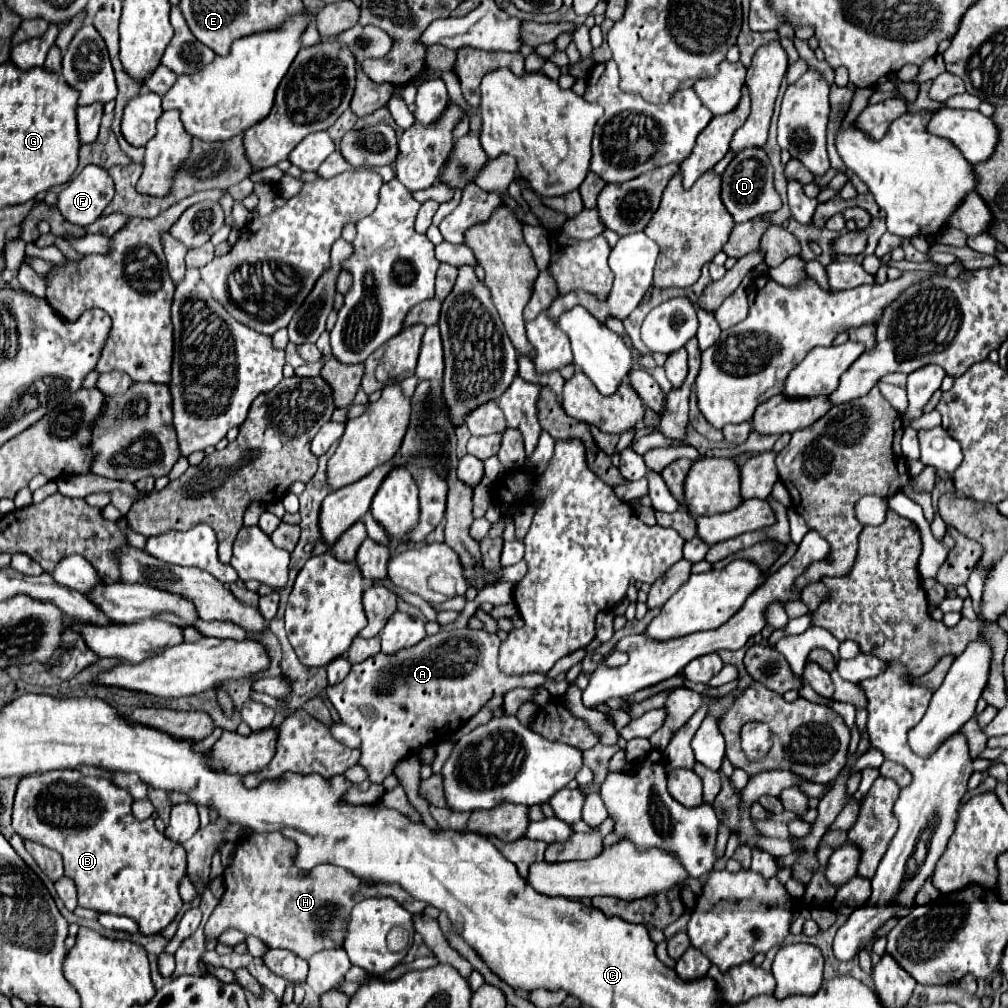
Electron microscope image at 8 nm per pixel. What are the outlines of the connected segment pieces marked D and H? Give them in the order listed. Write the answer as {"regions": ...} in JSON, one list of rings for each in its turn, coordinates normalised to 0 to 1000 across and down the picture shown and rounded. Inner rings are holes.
{"regions":[[[[757,148],[733,150],[717,170],[715,180],[717,180],[717,188],[715,188],[717,203],[725,211],[729,221],[739,221],[775,207],[775,195],[769,189],[769,182],[767,182],[767,166]]],[[[249,826],[239,832],[229,858],[221,866],[223,886],[203,918],[205,930],[217,930],[225,920],[233,920],[243,928],[253,928],[267,941],[287,941],[305,953],[314,943],[340,938],[348,900],[356,892],[390,890],[398,894],[406,906],[418,906],[424,900],[424,896],[412,894],[396,878],[362,876],[334,858],[316,858],[309,864],[301,864],[291,858],[291,854],[293,836],[279,826]]]]}

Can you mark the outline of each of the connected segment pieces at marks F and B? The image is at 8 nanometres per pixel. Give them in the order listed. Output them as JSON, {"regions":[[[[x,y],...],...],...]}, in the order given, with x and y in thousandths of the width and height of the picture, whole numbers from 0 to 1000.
{"regions":[[[[86,164],[59,191],[57,207],[68,221],[84,225],[100,215],[112,191],[114,186],[108,172],[96,164]]],[[[55,765],[23,771],[17,781],[13,799],[13,822],[29,834],[55,842],[64,856],[64,868],[72,872],[76,880],[78,900],[92,902],[96,906],[126,908],[136,914],[138,926],[158,928],[180,904],[182,894],[178,890],[178,876],[184,868],[184,842],[182,838],[166,832],[152,818],[152,813],[138,814],[130,807],[132,791],[116,783],[110,775],[100,771],[84,771],[78,765]]]]}

